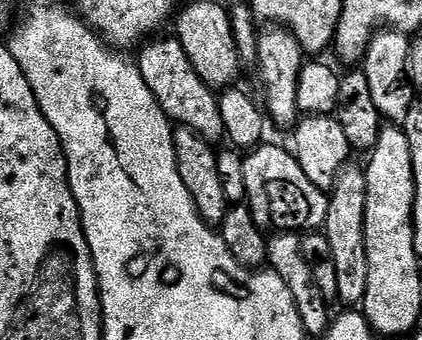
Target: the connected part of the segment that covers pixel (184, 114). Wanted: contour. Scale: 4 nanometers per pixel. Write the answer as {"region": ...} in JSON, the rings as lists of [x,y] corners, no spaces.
{"region":[[[159,38],[152,40],[157,42],[149,41],[139,51],[141,54],[140,58],[138,57],[138,65],[142,80],[146,80],[146,88],[154,92],[154,100],[162,108],[169,122],[198,132],[198,136],[208,142],[219,143],[224,138],[224,124],[217,91],[211,90],[202,80],[202,76],[194,72],[194,64],[190,64],[190,56],[186,56],[186,48],[182,48],[179,38]]]}

